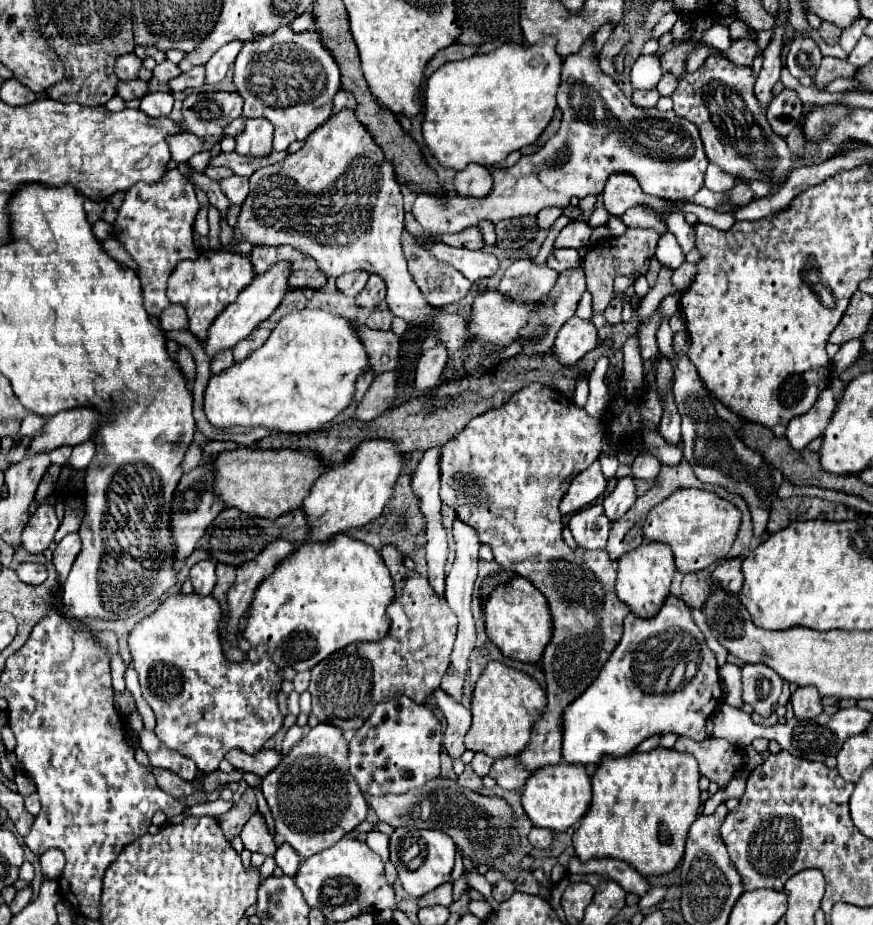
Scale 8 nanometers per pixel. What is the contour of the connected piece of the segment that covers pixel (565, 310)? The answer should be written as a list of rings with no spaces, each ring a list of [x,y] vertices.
[[[579,266],[577,270],[565,270],[563,274],[559,274],[555,286],[543,296],[543,300],[539,302],[539,310],[535,314],[531,314],[531,318],[527,320],[527,326],[523,326],[523,334],[519,334],[517,340],[527,342],[523,344],[523,352],[525,356],[535,356],[535,354],[545,354],[551,346],[553,340],[559,332],[559,328],[571,318],[575,316],[575,308],[581,300],[581,294],[585,292],[585,274],[583,274],[583,266]]]

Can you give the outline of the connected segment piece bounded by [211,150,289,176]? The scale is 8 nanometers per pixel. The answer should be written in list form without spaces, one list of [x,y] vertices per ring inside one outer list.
[[[273,150],[269,156],[263,156],[263,158],[249,158],[249,156],[237,154],[237,152],[229,152],[229,154],[221,152],[219,156],[215,156],[211,160],[211,164],[213,166],[227,166],[235,174],[239,174],[239,176],[251,176],[259,168],[269,166],[269,164],[275,164],[275,162],[281,162],[287,156],[289,156],[289,152],[277,152],[277,150]]]

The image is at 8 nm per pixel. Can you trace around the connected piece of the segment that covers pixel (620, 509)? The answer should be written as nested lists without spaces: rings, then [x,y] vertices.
[[[619,478],[615,490],[611,494],[607,494],[601,504],[603,504],[607,518],[611,522],[615,522],[629,510],[629,506],[635,502],[635,498],[637,498],[635,480],[633,478]]]

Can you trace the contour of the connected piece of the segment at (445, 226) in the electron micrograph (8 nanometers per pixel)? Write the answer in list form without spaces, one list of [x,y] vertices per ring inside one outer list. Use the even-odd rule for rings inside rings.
[[[587,40],[579,54],[573,54],[571,58],[565,58],[563,62],[563,78],[557,94],[557,106],[563,112],[561,128],[559,132],[537,152],[531,156],[521,156],[521,160],[505,170],[493,168],[493,190],[487,198],[475,200],[475,198],[461,198],[461,196],[433,196],[433,194],[419,194],[413,206],[415,220],[433,234],[451,234],[461,232],[469,226],[475,226],[481,220],[499,222],[505,218],[517,218],[527,214],[537,214],[543,208],[569,206],[569,200],[585,198],[589,194],[601,194],[605,188],[605,182],[615,172],[627,172],[635,176],[641,182],[643,192],[661,196],[661,198],[691,198],[703,188],[703,176],[707,168],[707,156],[703,154],[703,144],[699,138],[699,130],[695,124],[687,122],[685,118],[677,116],[673,110],[663,112],[653,108],[639,108],[635,106],[621,88],[601,72],[599,60],[593,56],[593,40]]]

